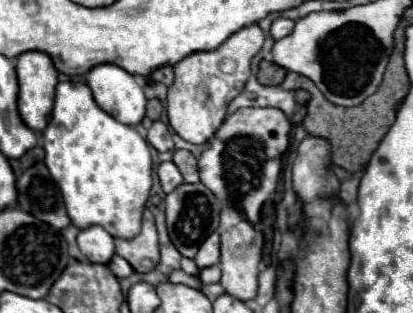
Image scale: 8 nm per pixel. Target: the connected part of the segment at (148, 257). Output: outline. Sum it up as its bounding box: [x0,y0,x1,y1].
[115,210,159,272]

